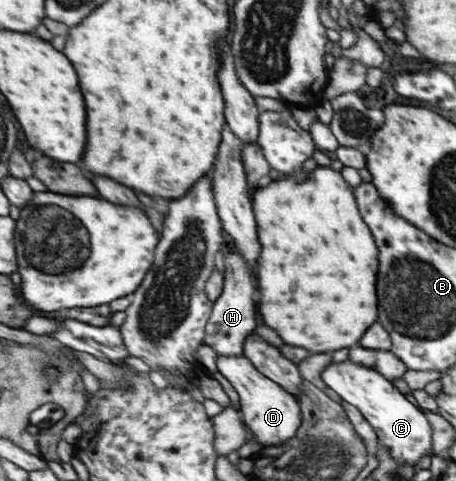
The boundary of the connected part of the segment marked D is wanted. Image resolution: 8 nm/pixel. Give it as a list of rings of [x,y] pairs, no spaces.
[[[216,356],[216,369],[234,388],[238,395],[241,421],[262,446],[280,446],[291,439],[296,429],[302,426],[302,413],[298,396],[294,396],[279,384],[264,376],[246,357]]]

